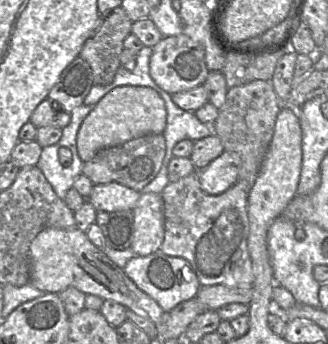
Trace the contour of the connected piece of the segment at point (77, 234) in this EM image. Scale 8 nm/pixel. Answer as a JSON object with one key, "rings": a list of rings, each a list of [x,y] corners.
{"rings":[[[46,228],[32,240],[29,248],[30,278],[29,284],[44,293],[59,293],[67,288],[76,288],[84,294],[96,295],[103,300],[115,301],[127,309],[147,316],[154,324],[160,323],[164,310],[150,296],[141,291],[125,274],[122,268],[113,263],[99,248],[88,239],[85,232],[71,229]]]}

